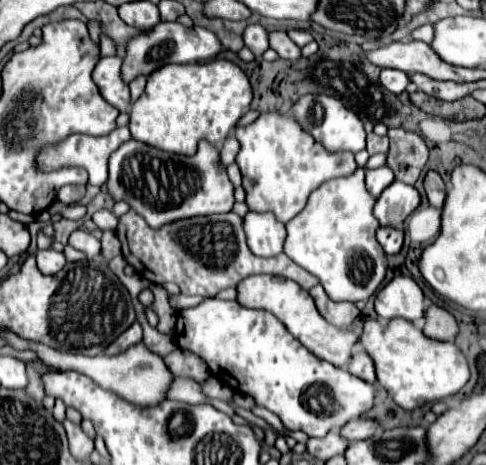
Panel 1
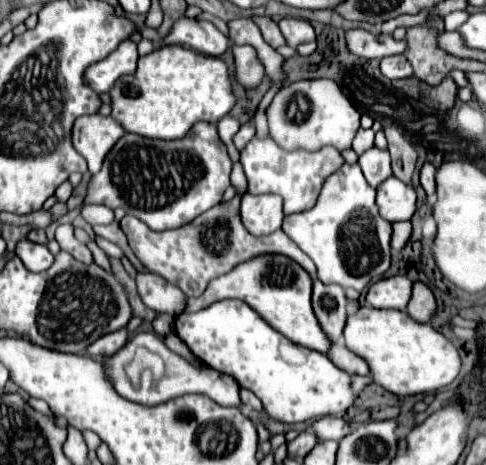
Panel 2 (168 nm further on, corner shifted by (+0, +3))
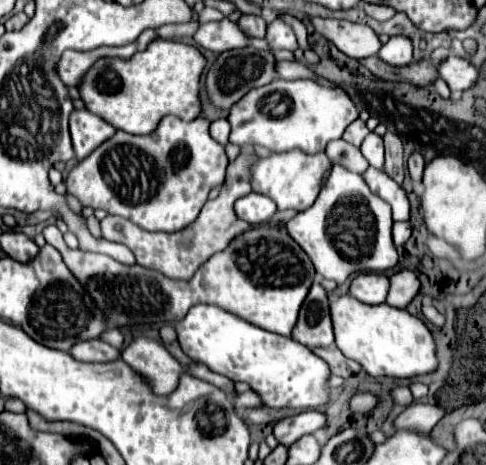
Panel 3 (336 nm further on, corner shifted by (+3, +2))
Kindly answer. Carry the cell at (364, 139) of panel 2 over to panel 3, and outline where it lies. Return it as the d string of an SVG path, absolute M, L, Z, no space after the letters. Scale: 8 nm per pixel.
M355 119L355 121L345 129L343 139L345 139L347 143L355 145L355 147L361 147L361 143L363 143L363 139L365 139L367 135L369 135L369 129L367 129L365 121L363 121L363 119Z

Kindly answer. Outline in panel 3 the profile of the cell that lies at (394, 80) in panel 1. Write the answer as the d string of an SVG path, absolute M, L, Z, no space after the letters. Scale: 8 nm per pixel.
M393 35L381 49L379 57L389 65L409 65L413 61L413 43L405 35Z

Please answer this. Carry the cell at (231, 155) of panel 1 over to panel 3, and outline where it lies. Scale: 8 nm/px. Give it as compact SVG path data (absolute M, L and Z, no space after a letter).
M283 79L251 89L229 109L229 141L241 147L261 145L275 153L293 149L299 149L303 153L321 153L325 151L325 145L333 139L339 139L347 125L357 117L359 111L343 89L329 89L311 79Z

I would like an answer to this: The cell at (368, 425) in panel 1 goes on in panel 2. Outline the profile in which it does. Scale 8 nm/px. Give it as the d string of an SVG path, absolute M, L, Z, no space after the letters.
M328 416L328 418L322 418L318 420L314 426L312 426L314 434L320 438L320 440L342 440L342 436L348 436L352 432L352 426L348 424L348 420L344 418L334 418L334 416Z

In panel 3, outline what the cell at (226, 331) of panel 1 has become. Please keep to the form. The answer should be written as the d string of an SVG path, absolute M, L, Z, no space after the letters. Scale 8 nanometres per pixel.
M195 305L185 319L175 323L175 329L185 355L231 381L249 383L261 393L263 405L317 409L329 401L327 363L291 337L265 331L215 305Z

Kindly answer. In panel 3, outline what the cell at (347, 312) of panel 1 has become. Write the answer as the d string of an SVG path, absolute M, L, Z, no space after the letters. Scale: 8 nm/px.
M315 281L299 309L299 319L291 337L305 347L333 347L333 329L329 317L327 291Z

